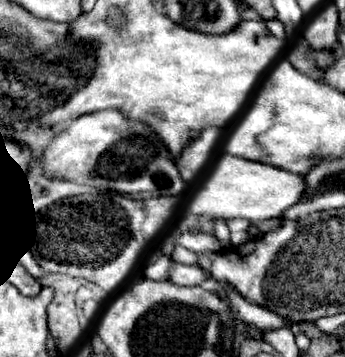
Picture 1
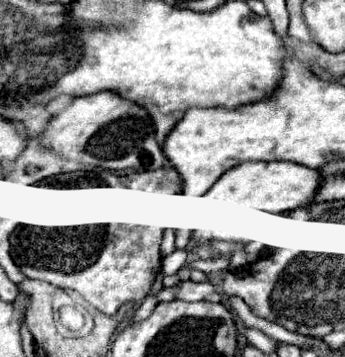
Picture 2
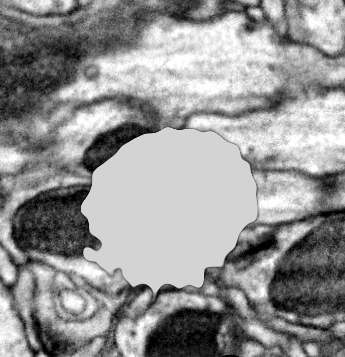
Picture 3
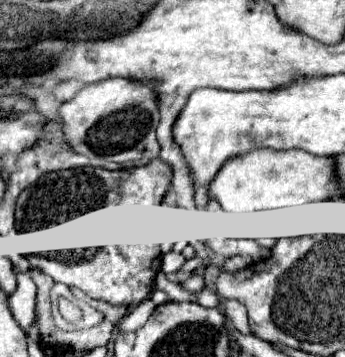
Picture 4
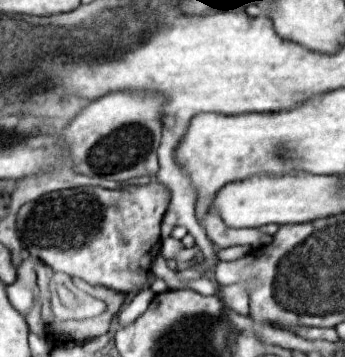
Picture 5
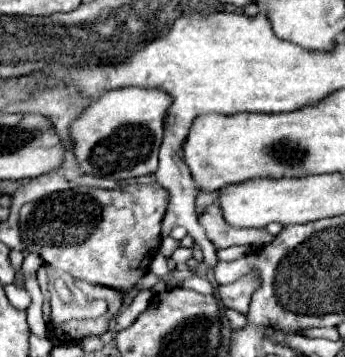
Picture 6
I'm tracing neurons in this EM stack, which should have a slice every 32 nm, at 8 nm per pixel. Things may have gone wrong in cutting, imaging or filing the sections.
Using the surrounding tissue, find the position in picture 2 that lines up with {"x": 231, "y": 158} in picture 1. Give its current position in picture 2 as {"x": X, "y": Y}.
{"x": 253, "y": 162}

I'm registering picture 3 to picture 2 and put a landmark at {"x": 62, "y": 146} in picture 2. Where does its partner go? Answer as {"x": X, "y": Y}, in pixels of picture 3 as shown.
{"x": 60, "y": 159}

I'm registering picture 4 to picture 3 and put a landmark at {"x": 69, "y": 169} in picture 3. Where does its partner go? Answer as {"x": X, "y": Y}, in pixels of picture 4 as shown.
{"x": 69, "y": 148}

